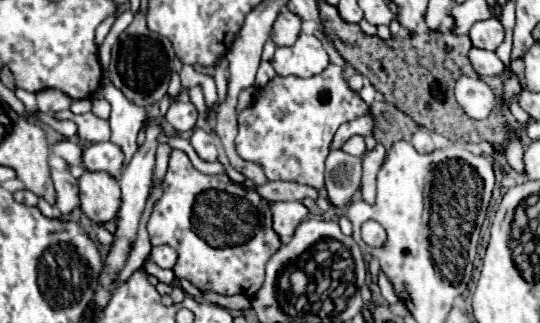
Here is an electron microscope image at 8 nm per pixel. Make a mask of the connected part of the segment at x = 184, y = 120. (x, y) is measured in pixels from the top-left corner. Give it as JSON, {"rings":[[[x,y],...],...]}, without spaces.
{"rings":[[[173,102],[165,114],[165,122],[169,122],[177,132],[193,130],[197,122],[197,110],[191,102]]]}

